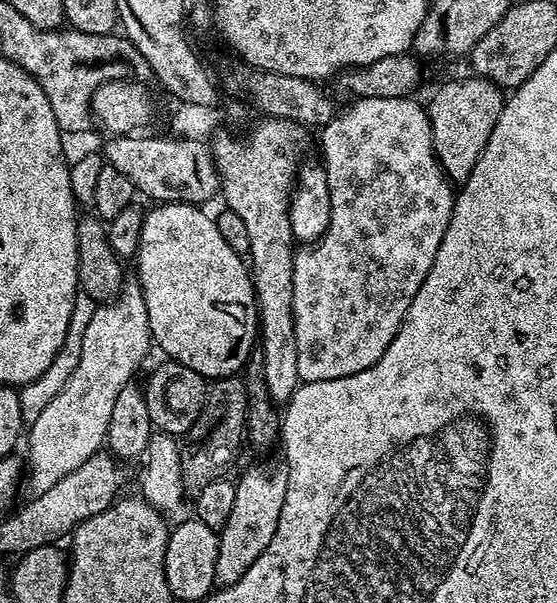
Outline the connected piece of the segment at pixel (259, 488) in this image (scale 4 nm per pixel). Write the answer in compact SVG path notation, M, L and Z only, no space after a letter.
M270 461L267 465L254 465L251 469L246 469L242 473L242 478L236 481L236 504L232 507L232 515L228 515L228 523L224 523L224 527L218 533L218 554L216 555L216 575L214 576L215 586L234 585L240 579L240 575L244 575L244 571L248 571L248 567L252 567L252 563L256 563L256 559L260 559L260 555L268 547L268 543L272 543L272 535L276 535L276 527L280 519L280 511L284 507L284 495L288 491L288 469L285 464Z

